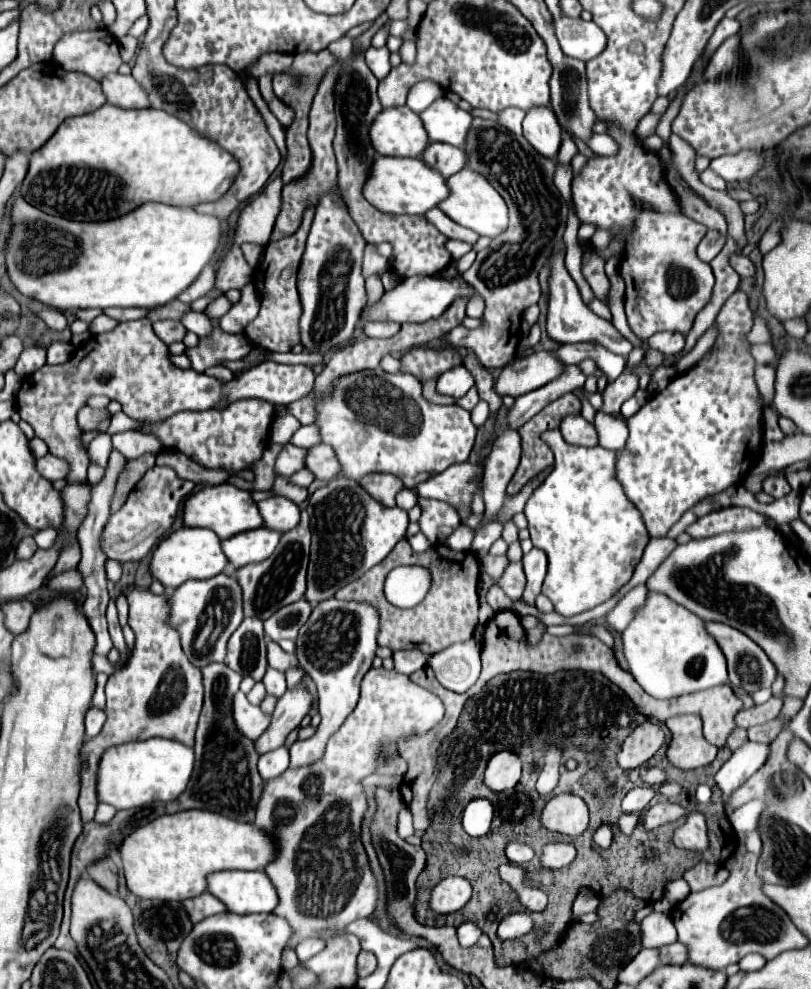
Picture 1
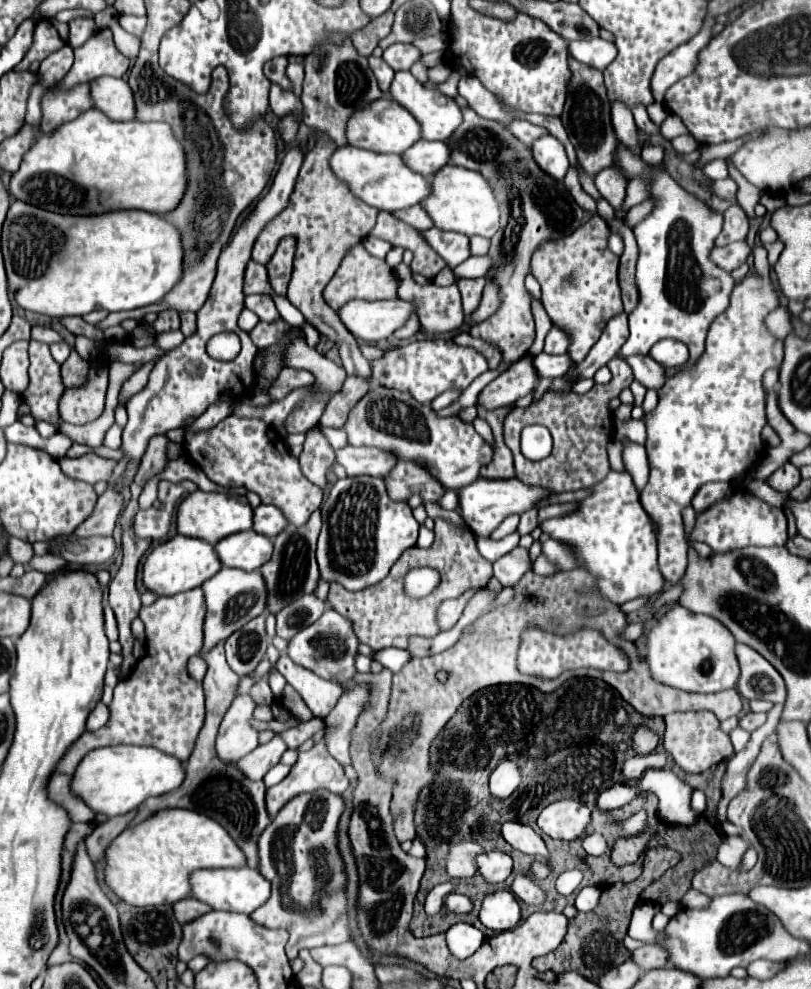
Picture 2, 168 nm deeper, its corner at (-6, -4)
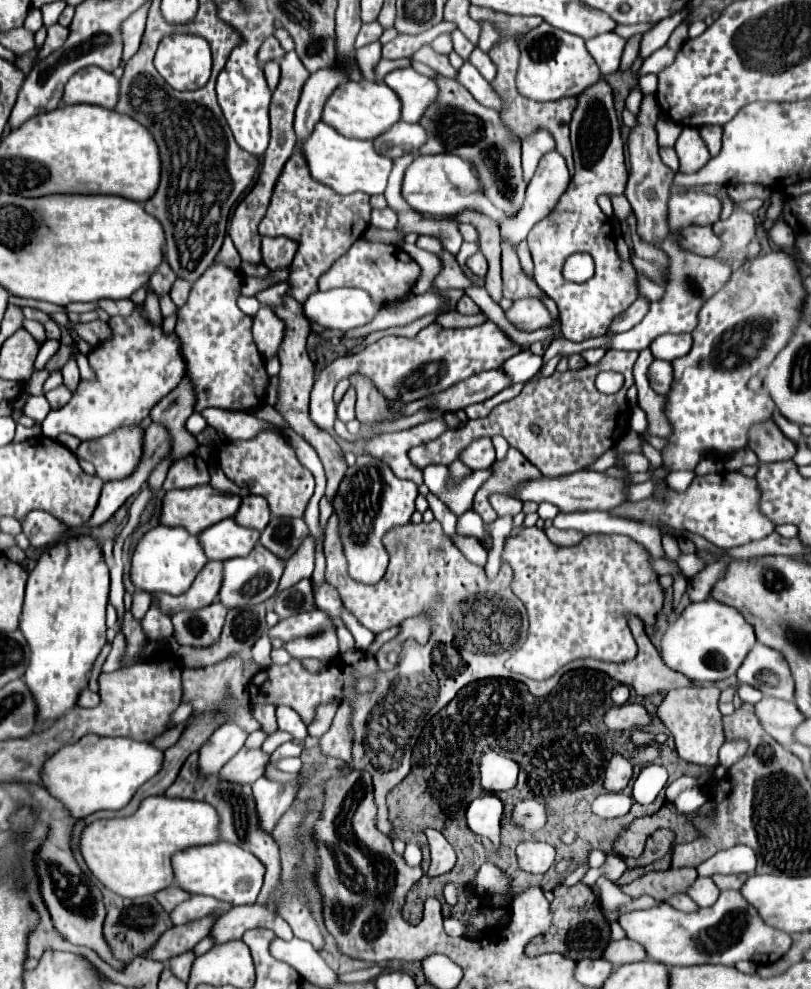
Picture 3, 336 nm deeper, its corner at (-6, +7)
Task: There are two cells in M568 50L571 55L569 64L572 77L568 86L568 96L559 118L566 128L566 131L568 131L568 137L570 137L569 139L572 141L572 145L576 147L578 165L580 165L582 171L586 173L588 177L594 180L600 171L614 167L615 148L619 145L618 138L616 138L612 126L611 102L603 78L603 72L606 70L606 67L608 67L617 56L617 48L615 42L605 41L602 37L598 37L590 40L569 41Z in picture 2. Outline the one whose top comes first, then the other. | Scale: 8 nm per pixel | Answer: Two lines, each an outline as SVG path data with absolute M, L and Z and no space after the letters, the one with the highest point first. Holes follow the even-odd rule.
M602 37L569 41L568 50L571 58L593 69L599 69L600 72L604 72L617 56L615 42L605 41Z
M574 58L569 59L569 64L572 77L568 86L568 96L559 118L568 131L572 145L576 147L578 165L588 177L594 180L600 171L614 167L615 148L619 145L612 126L611 102L604 84L603 72L579 63Z

